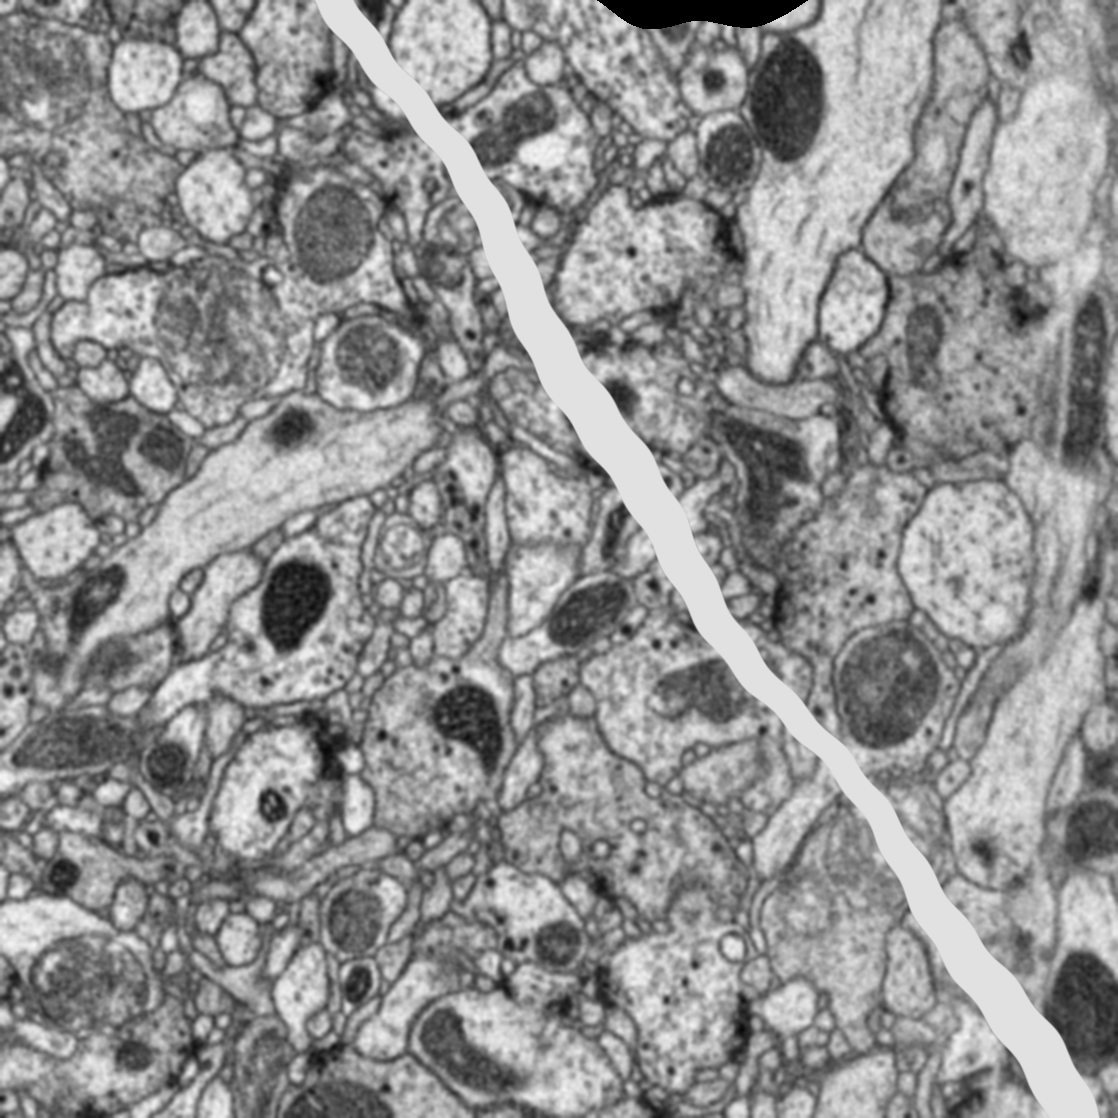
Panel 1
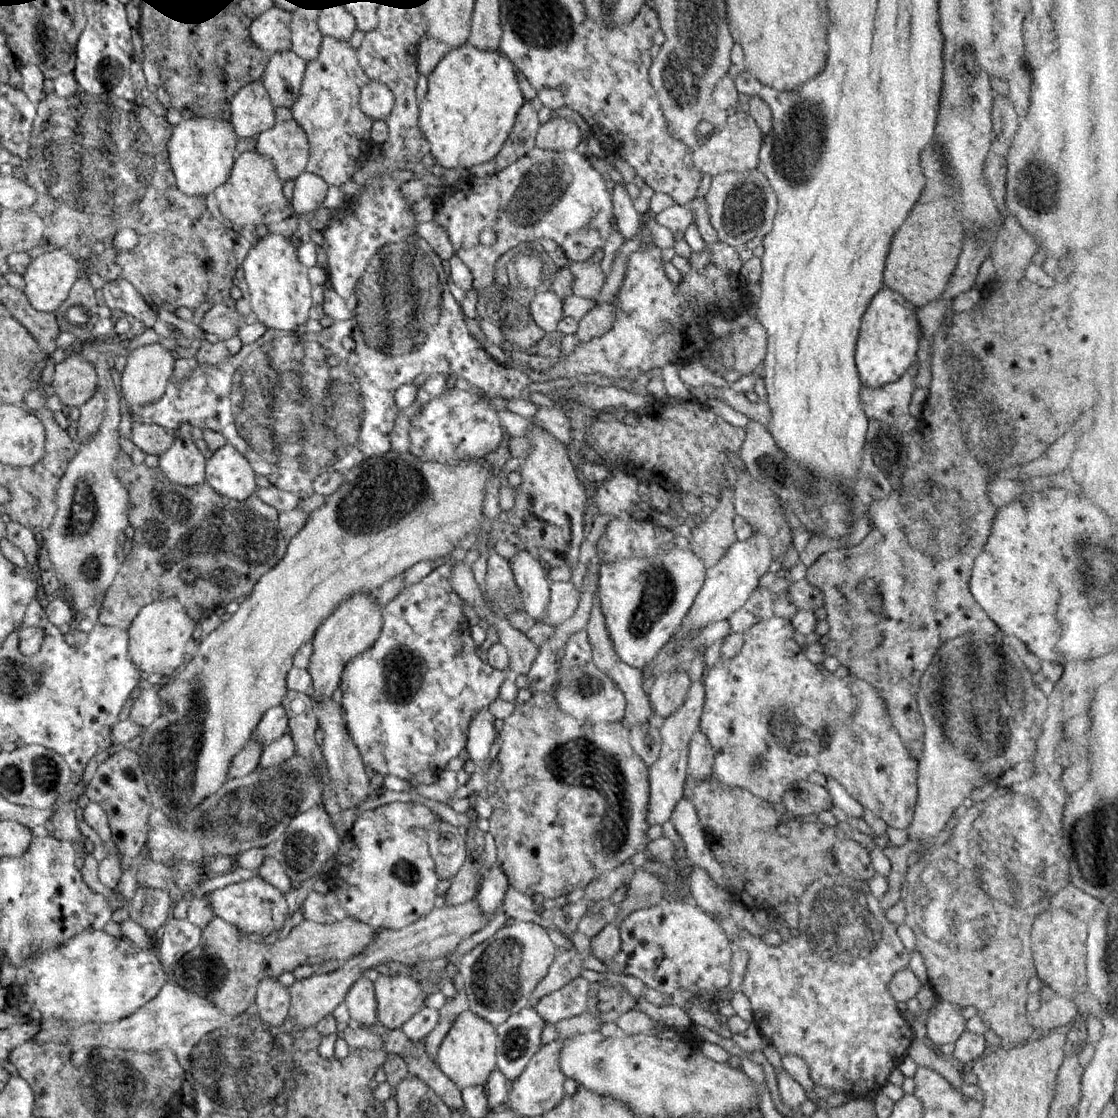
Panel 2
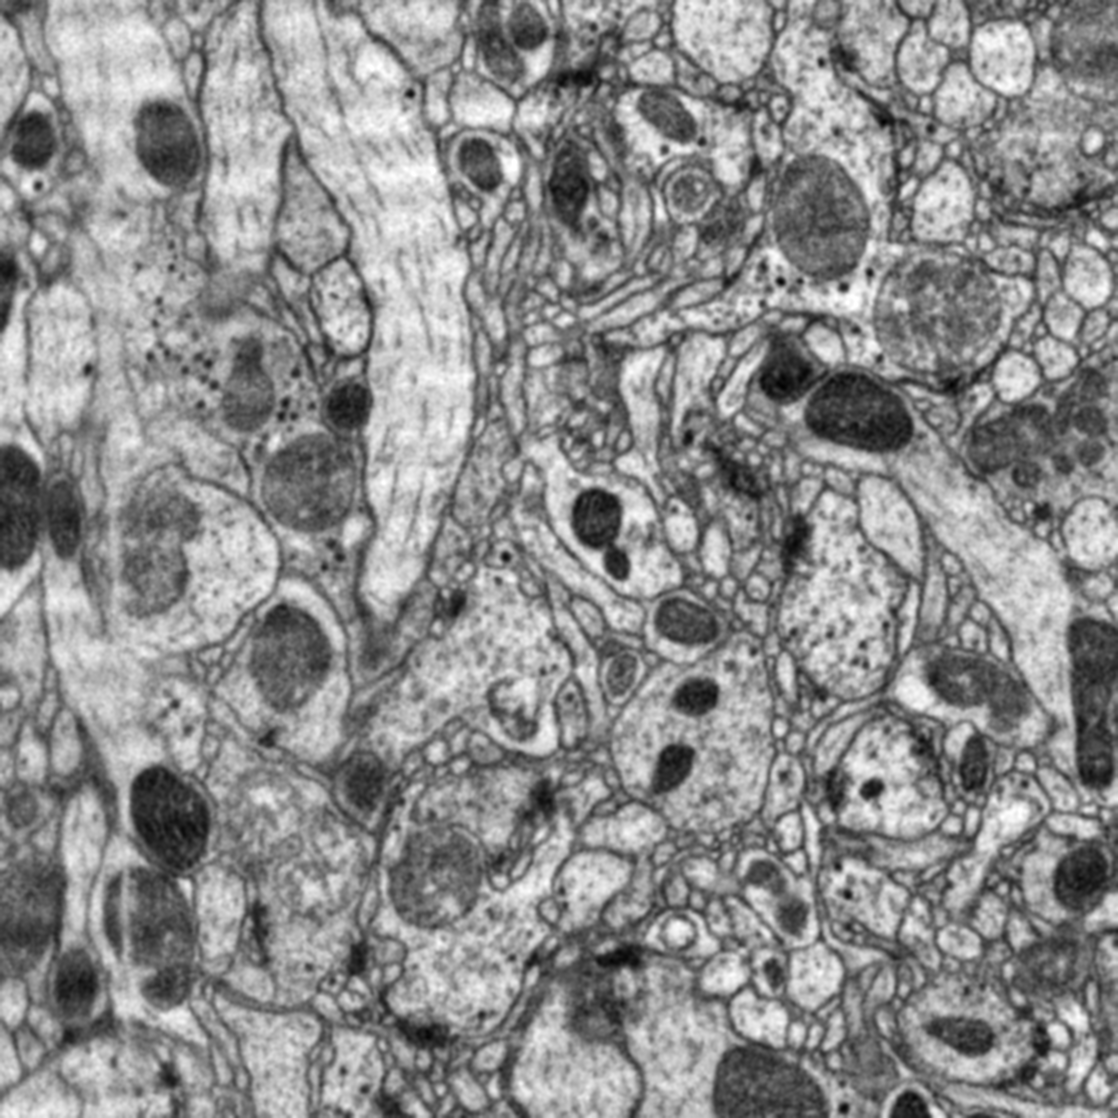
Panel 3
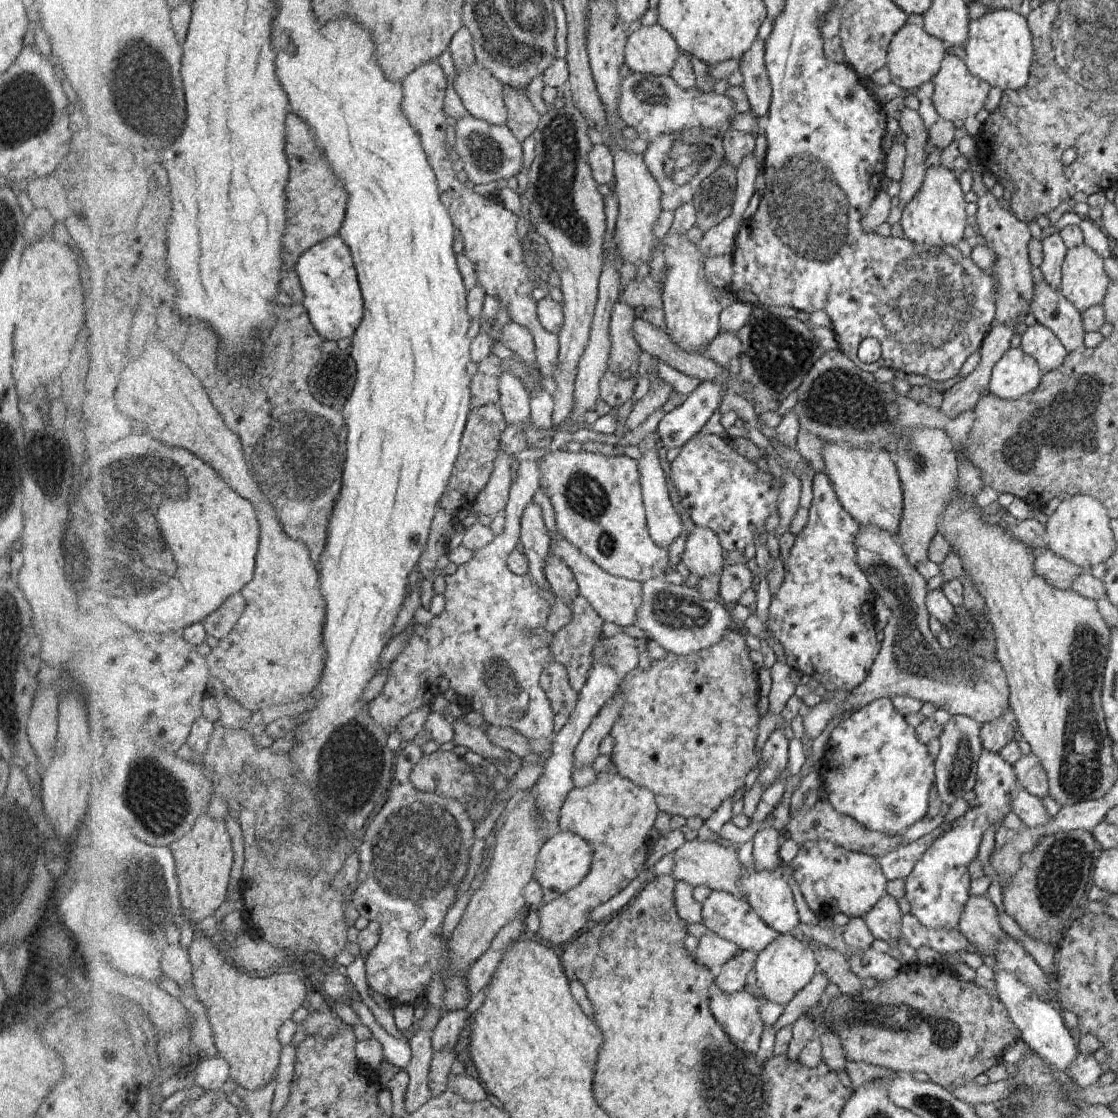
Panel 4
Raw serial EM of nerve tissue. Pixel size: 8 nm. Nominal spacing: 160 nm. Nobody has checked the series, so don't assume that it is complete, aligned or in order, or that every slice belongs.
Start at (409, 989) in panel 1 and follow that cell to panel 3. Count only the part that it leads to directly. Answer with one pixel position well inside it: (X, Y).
(764, 1022)

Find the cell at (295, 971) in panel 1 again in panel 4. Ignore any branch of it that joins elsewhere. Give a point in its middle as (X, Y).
(787, 966)

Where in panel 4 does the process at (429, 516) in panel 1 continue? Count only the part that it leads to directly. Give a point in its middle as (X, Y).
(704, 556)

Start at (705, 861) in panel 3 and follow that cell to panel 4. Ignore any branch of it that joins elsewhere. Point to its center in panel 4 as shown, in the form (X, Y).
(699, 863)

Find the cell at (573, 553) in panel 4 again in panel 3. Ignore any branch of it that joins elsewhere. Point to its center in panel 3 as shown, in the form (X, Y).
(624, 616)

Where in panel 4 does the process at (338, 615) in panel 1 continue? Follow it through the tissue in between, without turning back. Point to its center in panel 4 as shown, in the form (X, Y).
(823, 616)

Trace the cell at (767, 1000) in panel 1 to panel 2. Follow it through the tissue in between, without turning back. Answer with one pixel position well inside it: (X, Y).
(947, 1024)

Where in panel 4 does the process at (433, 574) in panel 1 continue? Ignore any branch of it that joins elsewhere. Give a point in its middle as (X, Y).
(664, 525)

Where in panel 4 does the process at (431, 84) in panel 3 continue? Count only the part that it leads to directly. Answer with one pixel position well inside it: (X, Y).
(489, 232)

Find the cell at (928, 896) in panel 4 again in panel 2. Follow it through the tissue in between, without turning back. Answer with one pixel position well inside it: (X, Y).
(254, 907)

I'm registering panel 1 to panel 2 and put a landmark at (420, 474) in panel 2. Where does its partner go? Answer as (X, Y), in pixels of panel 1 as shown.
(330, 411)

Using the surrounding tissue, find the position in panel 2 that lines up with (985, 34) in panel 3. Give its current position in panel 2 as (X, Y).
(214, 133)

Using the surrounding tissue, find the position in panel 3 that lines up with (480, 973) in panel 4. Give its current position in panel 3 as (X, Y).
(512, 995)

